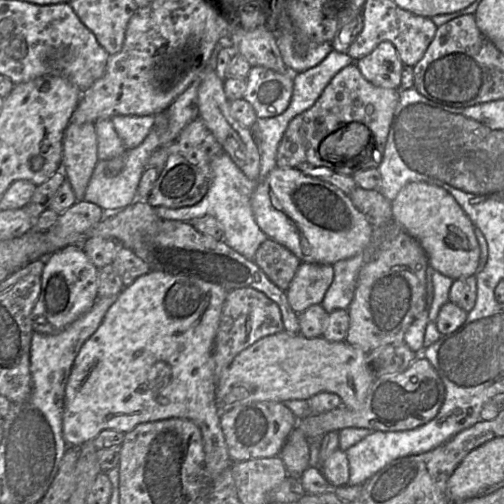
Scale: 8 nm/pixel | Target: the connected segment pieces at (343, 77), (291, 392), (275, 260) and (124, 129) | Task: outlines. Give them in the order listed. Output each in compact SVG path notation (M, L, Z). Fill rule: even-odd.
M355 63L341 69L326 86L315 104L291 120L277 149L276 166L298 168L300 165L311 165L332 170L343 168L345 176L351 176L354 171L378 167L384 155L386 140L399 101L399 92L399 89L373 85L361 74ZM352 122L359 122L368 127L371 132L368 145L346 164L323 160L318 151L320 143L328 135ZM358 158L365 158L367 163L355 167Z
M283 331L258 340L235 357L228 369L216 380L215 403L218 410L223 412L253 402L308 400L318 393L330 392L341 398L342 406L359 409L374 381L375 377L367 363L367 353L345 340L331 342L323 336L308 339L300 333L290 334Z
M268 238L256 251L254 263L286 292L302 262L287 248Z
M116 115L111 120L128 150L138 147L156 125L154 115Z

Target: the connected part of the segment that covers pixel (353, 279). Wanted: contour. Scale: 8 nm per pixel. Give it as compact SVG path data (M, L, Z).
M365 250L333 265L334 279L321 303L328 314L338 309L347 310L350 305L354 297L358 273L365 264L364 252Z

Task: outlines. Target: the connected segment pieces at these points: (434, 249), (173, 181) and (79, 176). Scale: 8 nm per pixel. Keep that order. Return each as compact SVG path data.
M420 181L408 183L392 201L392 215L394 221L420 243L433 270L452 280L476 275L480 247L475 226L445 189Z
M198 117L167 145L167 152L167 160L148 196L148 202L152 207L164 206L172 209L195 205L202 200L210 187L212 180L210 164L216 155L224 152L221 144Z
M72 123L63 135L62 167L72 185L77 201L83 200L93 171L97 166L97 135L95 123Z

